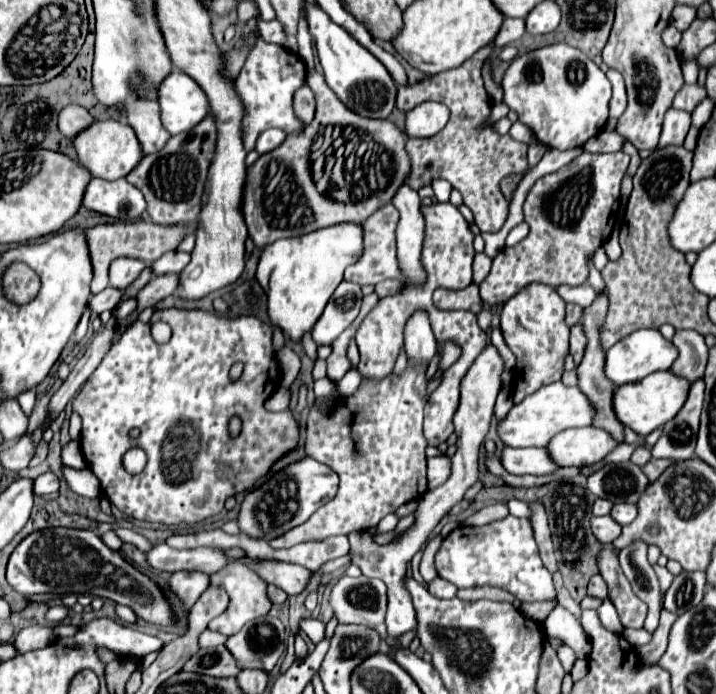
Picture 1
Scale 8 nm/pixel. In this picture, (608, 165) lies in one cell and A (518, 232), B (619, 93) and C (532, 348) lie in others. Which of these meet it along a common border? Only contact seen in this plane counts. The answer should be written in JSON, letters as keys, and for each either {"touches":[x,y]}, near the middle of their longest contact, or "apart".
{"A":{"touches":[523,237]},"B":"apart","C":{"touches":[525,286]}}

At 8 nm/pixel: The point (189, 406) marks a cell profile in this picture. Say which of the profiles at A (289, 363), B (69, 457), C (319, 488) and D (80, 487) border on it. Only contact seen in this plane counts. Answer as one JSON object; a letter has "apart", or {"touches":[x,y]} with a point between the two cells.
{"A":{"touches":[278,369]},"B":{"touches":[83,455]},"C":{"touches":[254,486]},"D":{"touches":[95,476]}}

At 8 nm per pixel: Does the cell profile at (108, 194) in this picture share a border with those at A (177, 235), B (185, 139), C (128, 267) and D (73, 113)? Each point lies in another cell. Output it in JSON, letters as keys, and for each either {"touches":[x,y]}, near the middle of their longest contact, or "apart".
{"A":{"touches":[128,222]},"B":{"touches":[140,191]},"C":"apart","D":"apart"}

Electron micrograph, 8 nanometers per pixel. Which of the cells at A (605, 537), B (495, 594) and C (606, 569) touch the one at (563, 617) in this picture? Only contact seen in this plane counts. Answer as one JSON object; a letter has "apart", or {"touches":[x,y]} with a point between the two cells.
{"A":"apart","B":"apart","C":"apart"}

